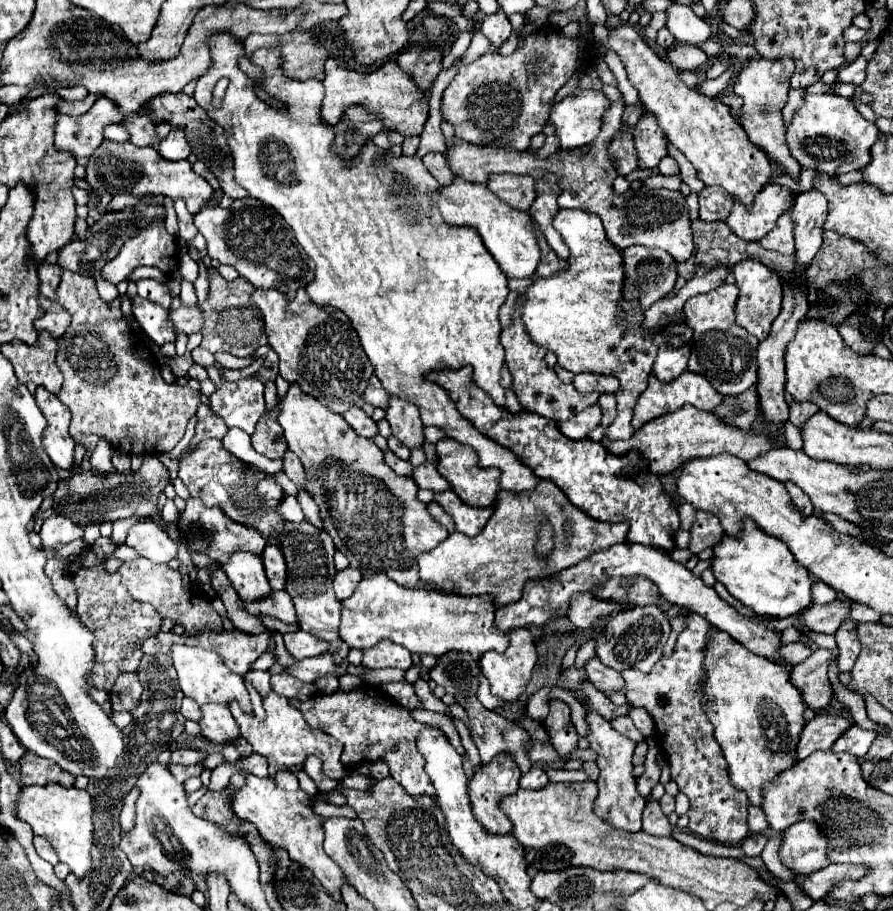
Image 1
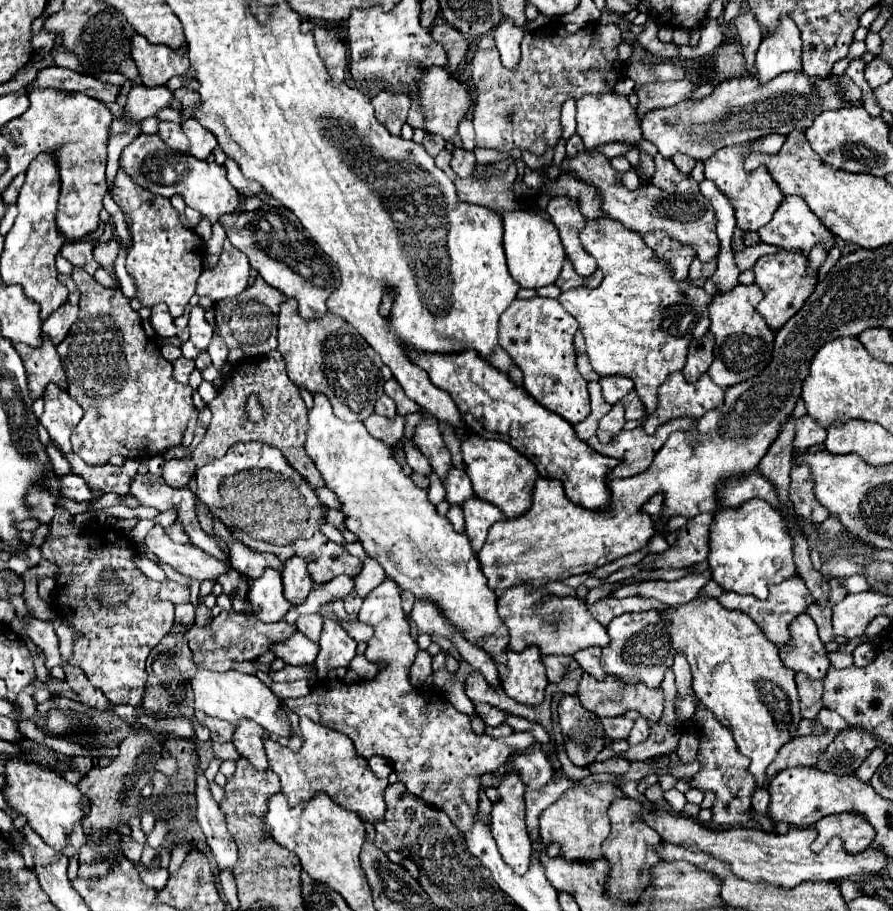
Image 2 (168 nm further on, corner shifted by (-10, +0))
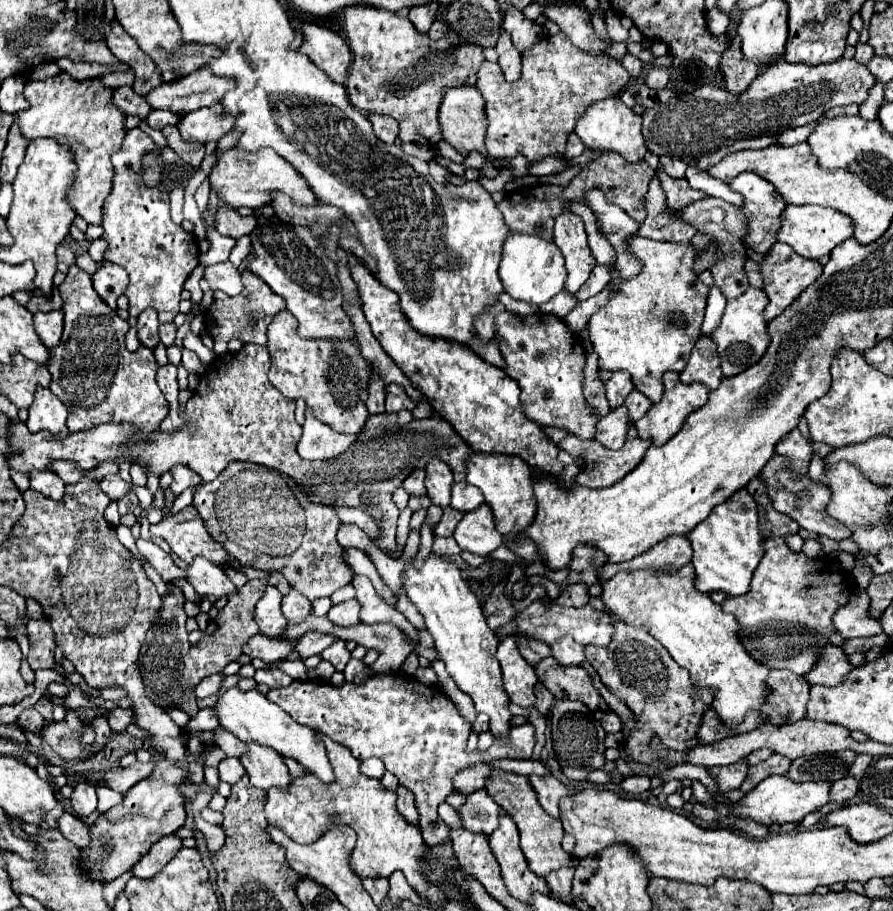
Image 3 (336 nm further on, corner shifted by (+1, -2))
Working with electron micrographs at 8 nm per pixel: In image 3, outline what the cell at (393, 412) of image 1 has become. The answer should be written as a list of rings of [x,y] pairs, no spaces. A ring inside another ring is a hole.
[[[431,458],[429,464],[425,466],[425,488],[427,488],[427,494],[431,498],[433,504],[445,508],[449,506],[449,500],[451,500],[451,482],[453,482],[453,472],[451,468],[439,460],[439,458]]]

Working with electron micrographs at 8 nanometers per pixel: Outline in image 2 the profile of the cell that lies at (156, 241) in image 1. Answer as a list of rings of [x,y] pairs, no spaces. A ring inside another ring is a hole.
[[[118,168],[114,178],[112,198],[122,208],[132,234],[132,248],[128,252],[126,270],[136,284],[136,296],[142,300],[143,307],[152,308],[158,302],[164,302],[168,304],[174,318],[182,316],[186,304],[196,292],[196,280],[202,274],[202,238],[198,238],[194,230],[182,226],[178,212],[168,198],[138,188],[138,184],[134,184],[130,176],[122,172],[122,168]]]

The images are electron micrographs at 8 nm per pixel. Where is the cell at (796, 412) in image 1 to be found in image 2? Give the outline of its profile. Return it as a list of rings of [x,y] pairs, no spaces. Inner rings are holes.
[[[802,416],[794,420],[796,426],[796,436],[794,436],[794,448],[804,452],[812,444],[822,444],[826,440],[826,430],[818,426],[810,416]]]

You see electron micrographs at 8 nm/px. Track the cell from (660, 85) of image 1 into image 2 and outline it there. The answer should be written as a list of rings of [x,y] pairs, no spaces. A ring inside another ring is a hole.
[[[774,134],[774,136],[766,136],[758,142],[746,142],[742,146],[728,146],[728,148],[722,148],[718,150],[712,158],[708,158],[704,164],[706,164],[706,178],[712,180],[726,196],[730,196],[734,208],[736,208],[736,220],[738,220],[738,228],[742,228],[744,232],[756,232],[760,230],[762,226],[766,226],[774,212],[778,210],[778,206],[782,204],[784,196],[778,188],[778,184],[772,180],[772,176],[768,174],[765,166],[760,166],[752,172],[746,172],[742,162],[744,162],[744,156],[752,150],[758,150],[758,152],[766,152],[766,154],[776,154],[782,144],[786,142],[786,136],[780,136],[780,134]]]

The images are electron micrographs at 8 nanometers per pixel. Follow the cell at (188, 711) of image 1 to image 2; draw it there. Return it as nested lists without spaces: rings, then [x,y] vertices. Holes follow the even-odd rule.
[[[196,712],[198,722],[206,724],[212,732],[212,742],[232,742],[232,734],[234,734],[234,726],[230,722],[218,720],[218,718],[210,718],[204,712]]]

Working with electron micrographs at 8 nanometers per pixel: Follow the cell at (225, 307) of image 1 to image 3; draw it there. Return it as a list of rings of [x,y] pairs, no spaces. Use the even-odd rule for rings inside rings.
[[[249,270],[243,272],[243,292],[237,296],[227,296],[225,292],[215,292],[215,300],[205,312],[205,328],[209,336],[215,342],[213,352],[215,354],[225,354],[227,344],[231,340],[239,340],[243,344],[267,344],[267,326],[271,324],[271,318],[285,308],[283,298],[279,298],[265,282],[255,278]]]

